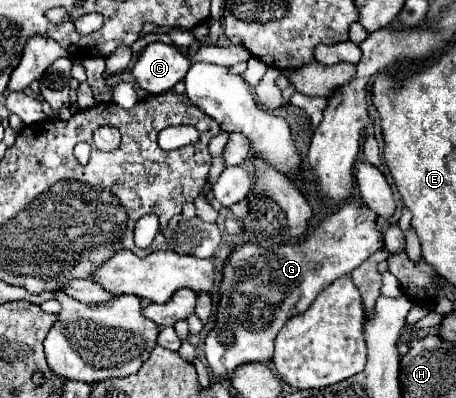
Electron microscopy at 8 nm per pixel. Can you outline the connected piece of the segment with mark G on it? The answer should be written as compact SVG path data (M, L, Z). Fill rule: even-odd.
M348 202L336 214L328 216L302 246L278 244L278 246L262 248L256 244L244 244L236 252L232 252L230 260L224 266L218 320L216 320L214 330L206 338L206 360L210 362L212 376L218 382L228 382L232 380L234 372L242 364L270 362L274 354L274 338L278 336L282 326L292 316L302 314L328 284L332 284L336 278L344 274L350 274L378 248L382 248L382 236L376 226L376 214L372 214L372 210L368 210L366 206Z

